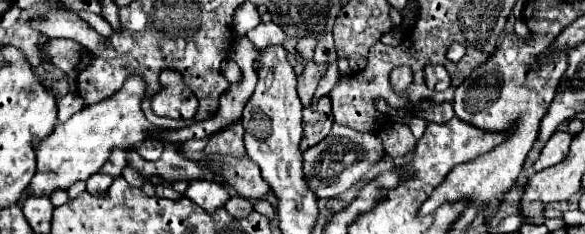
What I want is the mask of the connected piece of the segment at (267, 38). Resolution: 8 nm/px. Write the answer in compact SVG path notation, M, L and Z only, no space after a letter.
M261 22L257 28L249 30L245 36L253 42L253 46L257 50L265 48L265 44L283 44L283 40L285 40L285 34L273 22L269 22L269 24Z

